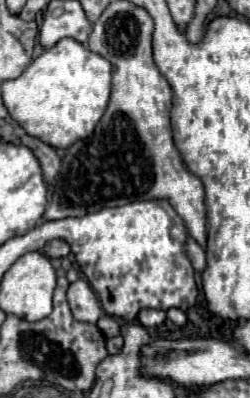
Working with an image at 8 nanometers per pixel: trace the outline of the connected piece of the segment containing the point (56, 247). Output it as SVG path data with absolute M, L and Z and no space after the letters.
M51 240L43 252L49 258L65 258L69 254L69 244L65 240Z

